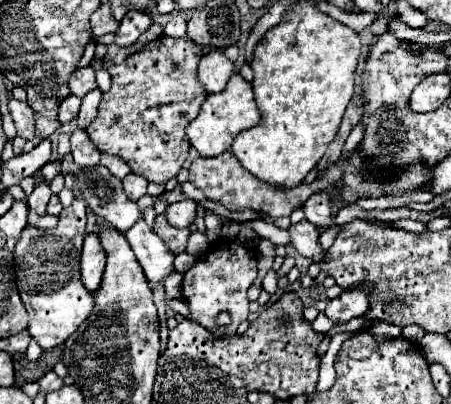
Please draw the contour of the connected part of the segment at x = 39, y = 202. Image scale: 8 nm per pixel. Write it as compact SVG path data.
M36 184L38 186L38 190L34 190L30 196L28 196L28 208L32 210L32 212L36 212L38 216L46 216L46 204L48 204L48 200L50 200L50 196L52 196L52 192L50 192L50 188L46 186L46 184Z

